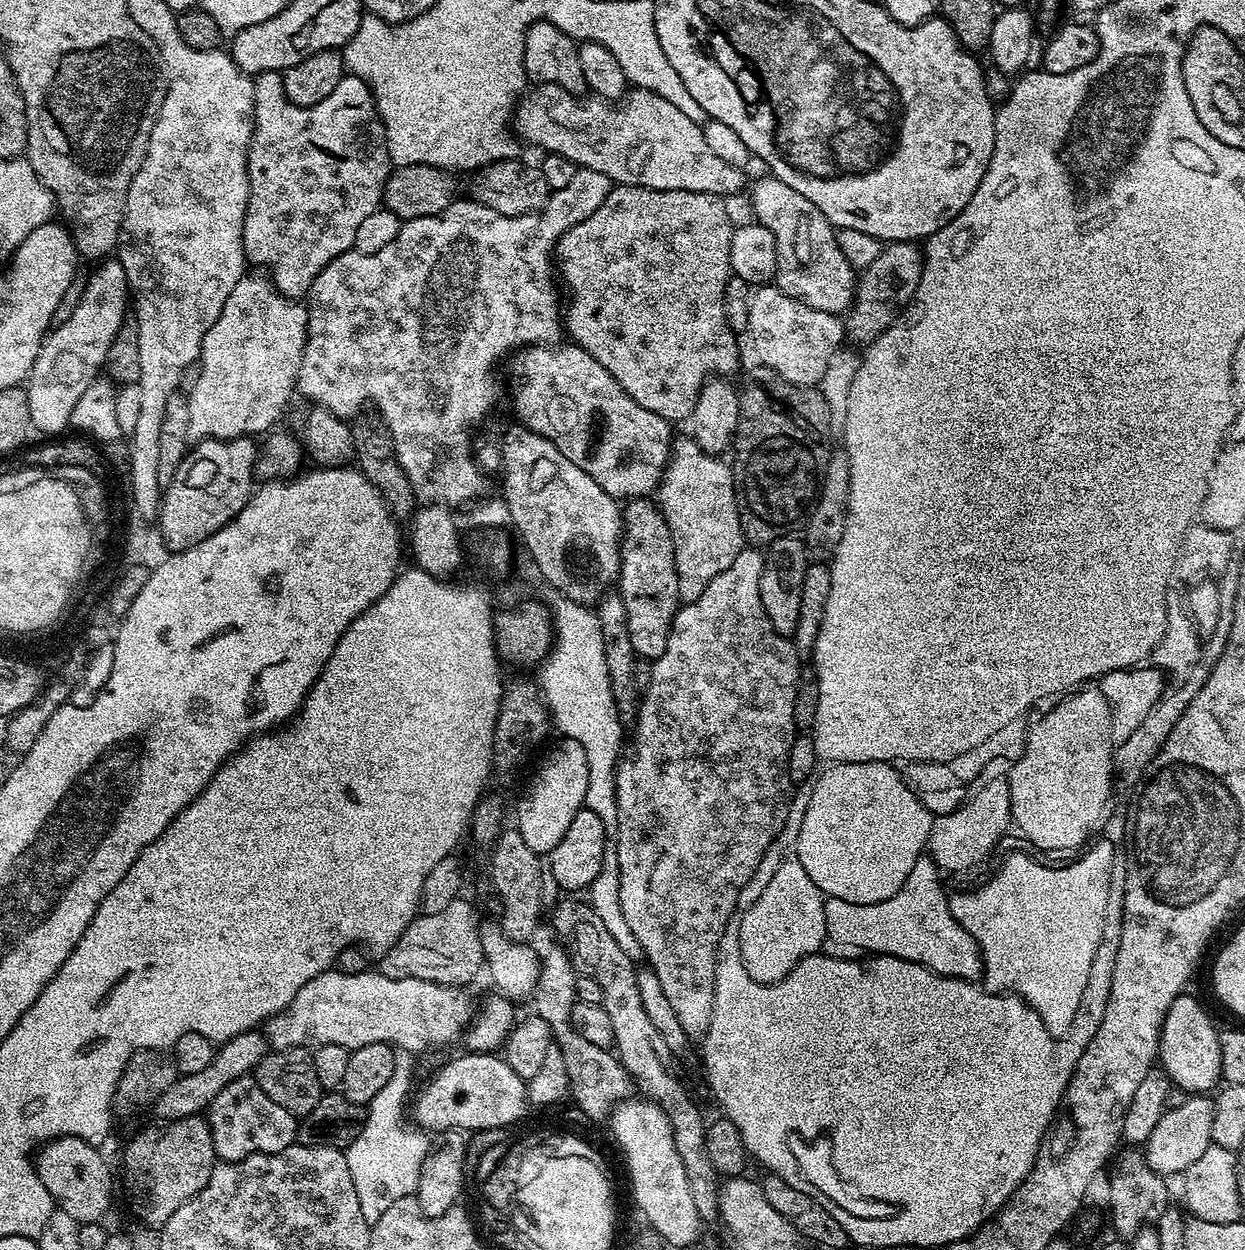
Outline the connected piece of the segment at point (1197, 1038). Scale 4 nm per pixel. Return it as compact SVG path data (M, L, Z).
M1181 994L1166 1014L1164 1025L1160 1031L1158 1064L1172 1080L1175 1087L1186 1090L1190 1094L1208 1094L1212 1092L1211 1088L1215 1089L1222 1080L1220 1074L1220 1032L1212 1025L1207 1010L1194 997L1188 995Z

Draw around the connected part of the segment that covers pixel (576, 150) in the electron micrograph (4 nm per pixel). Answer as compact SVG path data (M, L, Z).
M538 84L531 90L521 95L514 109L515 135L521 141L529 140L536 148L545 148L545 153L570 158L570 162L581 168L606 174L613 185L633 184L654 190L694 190L721 198L729 198L744 188L744 170L730 166L730 162L722 162L722 158L716 157L710 146L706 146L703 127L686 118L677 107L658 94L633 87L623 98L609 102L603 98L580 100L584 98L553 84Z

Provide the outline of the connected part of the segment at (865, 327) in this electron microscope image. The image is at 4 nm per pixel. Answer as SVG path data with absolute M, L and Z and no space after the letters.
M892 242L884 246L878 258L859 273L856 281L856 298L846 313L846 336L867 346L882 335L902 313L911 300L916 299L924 257L912 242Z

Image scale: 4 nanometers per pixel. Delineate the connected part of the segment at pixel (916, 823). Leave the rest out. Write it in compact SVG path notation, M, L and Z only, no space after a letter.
M885 761L833 764L825 767L826 770L824 772L822 770L811 785L809 789L810 804L806 808L802 828L796 839L794 856L801 862L812 882L823 892L825 897L840 898L844 902L852 902L854 905L876 905L878 902L893 897L901 889L907 875L910 874L910 870L914 868L914 863L923 857L934 819L933 813L923 806L921 797L906 782L904 784L901 776L893 768L895 767L891 763Z

